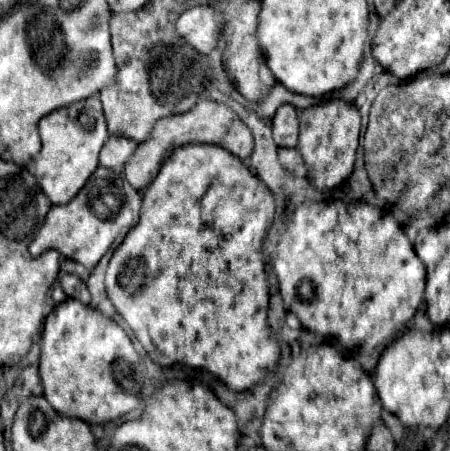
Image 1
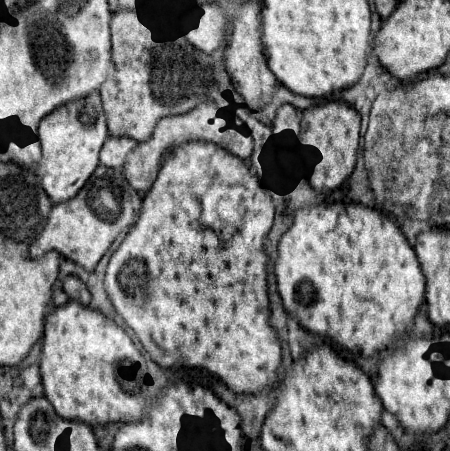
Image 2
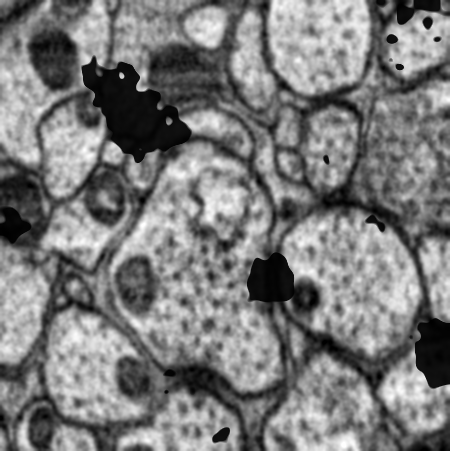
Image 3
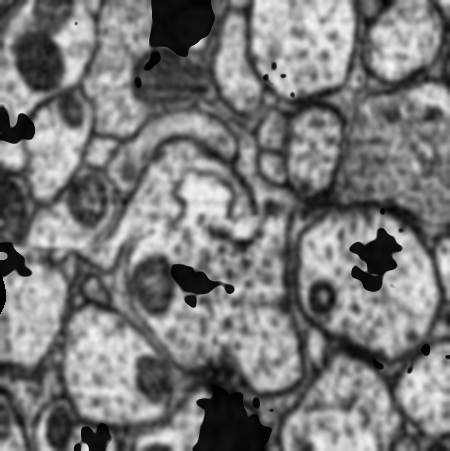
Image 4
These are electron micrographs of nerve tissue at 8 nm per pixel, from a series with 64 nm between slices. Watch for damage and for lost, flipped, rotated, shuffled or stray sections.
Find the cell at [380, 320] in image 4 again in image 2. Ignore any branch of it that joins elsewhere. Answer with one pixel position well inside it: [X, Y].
[346, 271]

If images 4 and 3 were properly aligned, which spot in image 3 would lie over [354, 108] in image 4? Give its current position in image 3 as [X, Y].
[371, 107]

